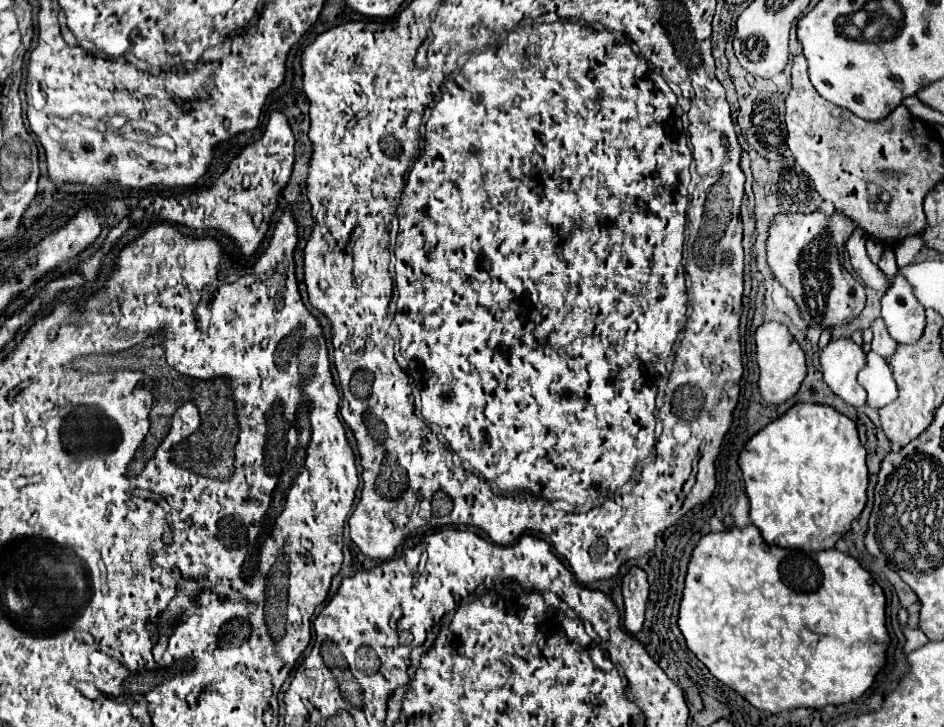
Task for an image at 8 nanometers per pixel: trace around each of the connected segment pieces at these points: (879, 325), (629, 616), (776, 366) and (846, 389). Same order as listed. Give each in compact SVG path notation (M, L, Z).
M881 318L873 320L873 324L871 324L869 328L873 330L873 336L875 336L873 342L871 342L871 350L875 350L875 352L877 352L879 356L883 356L883 358L889 358L889 356L895 352L897 342L889 336L883 320L881 320Z
M631 568L621 580L621 590L623 590L623 598L625 598L623 624L631 634L637 634L643 626L645 604L649 598L647 574L641 568Z
M763 322L755 332L755 344L757 344L757 364L759 364L759 392L765 402L781 404L799 390L807 374L805 354L797 344L797 340L789 334L787 326L779 322Z
M847 338L831 340L821 352L821 368L825 384L847 404L865 406L865 390L857 384L857 372L865 366L865 354L861 346Z

